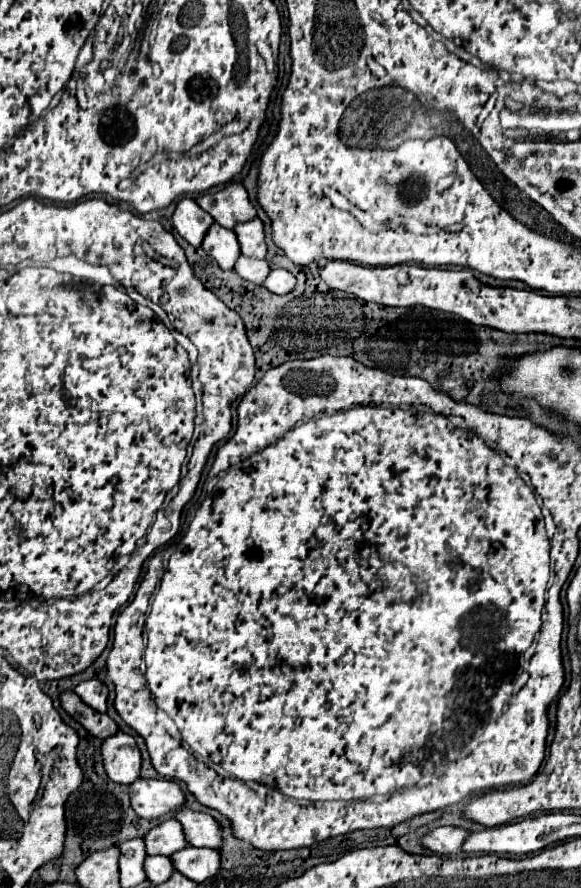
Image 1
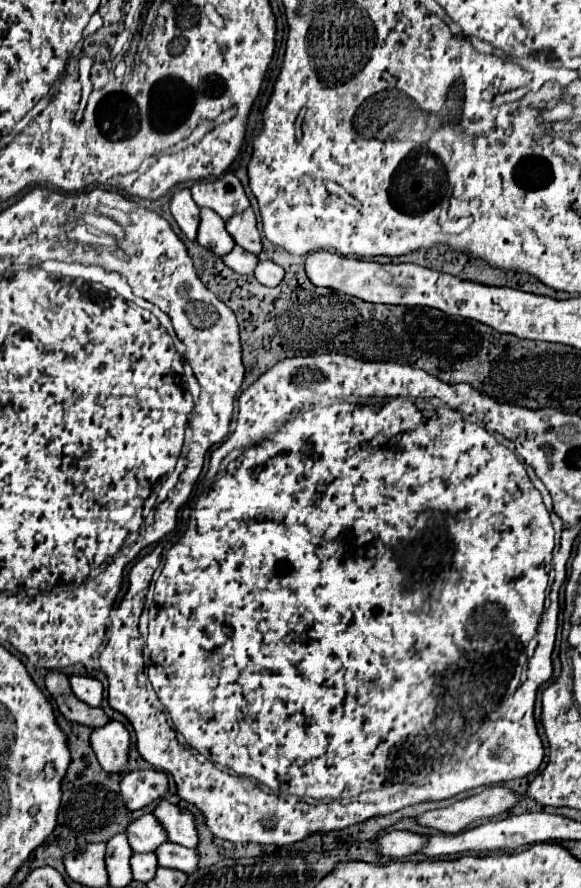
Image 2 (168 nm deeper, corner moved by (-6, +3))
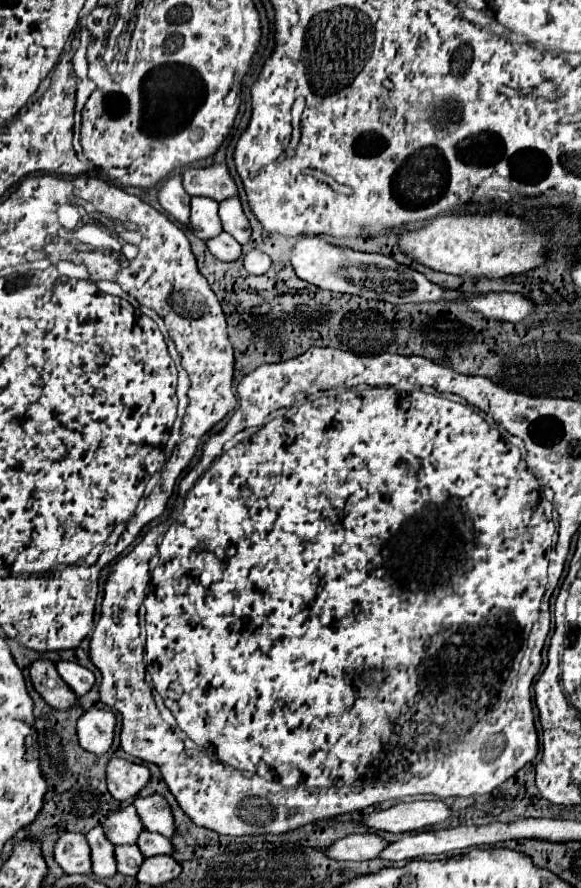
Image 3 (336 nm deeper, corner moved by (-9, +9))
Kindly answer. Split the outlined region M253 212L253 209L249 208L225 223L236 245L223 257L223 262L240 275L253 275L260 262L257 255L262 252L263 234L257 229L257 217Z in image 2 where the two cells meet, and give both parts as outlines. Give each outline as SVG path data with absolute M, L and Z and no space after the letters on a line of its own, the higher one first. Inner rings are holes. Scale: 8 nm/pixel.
M249 208L243 213L238 213L228 219L225 226L235 244L253 255L259 255L262 252L263 234L257 229L257 217L253 212L253 209Z
M236 244L233 250L223 257L223 262L240 275L253 275L260 260L257 255L245 251Z

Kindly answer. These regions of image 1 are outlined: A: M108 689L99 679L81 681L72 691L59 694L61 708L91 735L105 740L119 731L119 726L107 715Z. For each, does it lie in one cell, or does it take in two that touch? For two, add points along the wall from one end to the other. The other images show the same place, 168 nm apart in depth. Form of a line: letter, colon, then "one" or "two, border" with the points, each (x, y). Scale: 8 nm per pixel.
A: two, border (72, 691), (90, 707), (105, 713)

